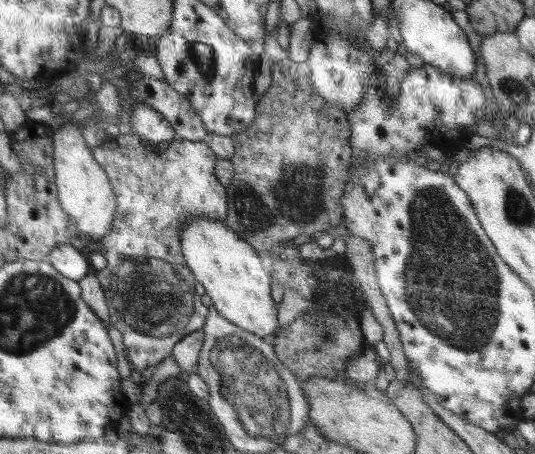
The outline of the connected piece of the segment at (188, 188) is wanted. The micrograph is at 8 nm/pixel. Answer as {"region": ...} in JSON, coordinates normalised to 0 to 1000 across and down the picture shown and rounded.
{"region":[[[239,293],[232,297],[221,297],[217,304],[206,302],[198,315],[191,322],[172,333],[179,357],[194,374],[200,385],[204,401],[211,414],[213,427],[217,432],[219,456],[213,471],[213,485],[209,485],[209,498],[206,498],[206,511],[198,515],[194,524],[187,524],[179,546],[187,546],[187,559],[198,568],[198,586],[191,595],[174,597],[179,612],[183,612],[187,626],[191,626],[191,639],[194,639],[194,652],[204,681],[206,709],[213,718],[213,727],[222,727],[228,733],[228,753],[234,762],[234,780],[239,782],[239,793],[247,797],[247,811],[254,811],[254,817],[267,817],[275,808],[295,804],[308,789],[320,784],[321,769],[325,760],[340,749],[355,731],[370,727],[370,722],[379,722],[387,700],[387,678],[378,670],[376,652],[366,645],[363,637],[363,626],[366,615],[359,604],[359,597],[348,584],[344,575],[344,562],[338,559],[336,551],[336,526],[333,526],[333,515],[336,515],[336,498],[344,489],[355,489],[359,480],[393,480],[393,485],[421,485],[424,478],[424,423],[421,410],[406,396],[400,385],[402,359],[406,346],[400,344],[400,335],[393,330],[389,313],[378,311],[340,311],[340,308],[321,308],[312,330],[307,337],[288,337],[280,330],[273,330],[265,322],[262,306],[250,297],[250,293]]]}

